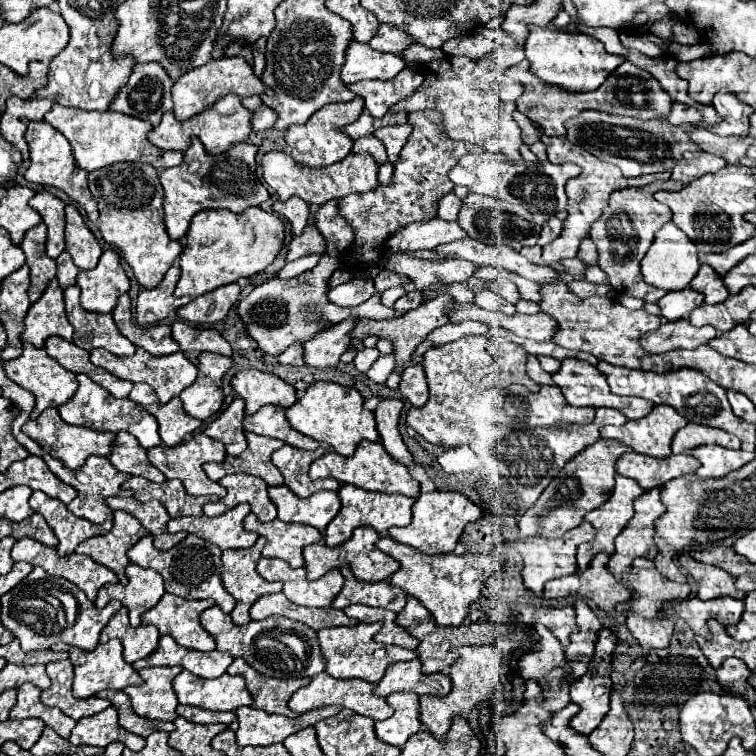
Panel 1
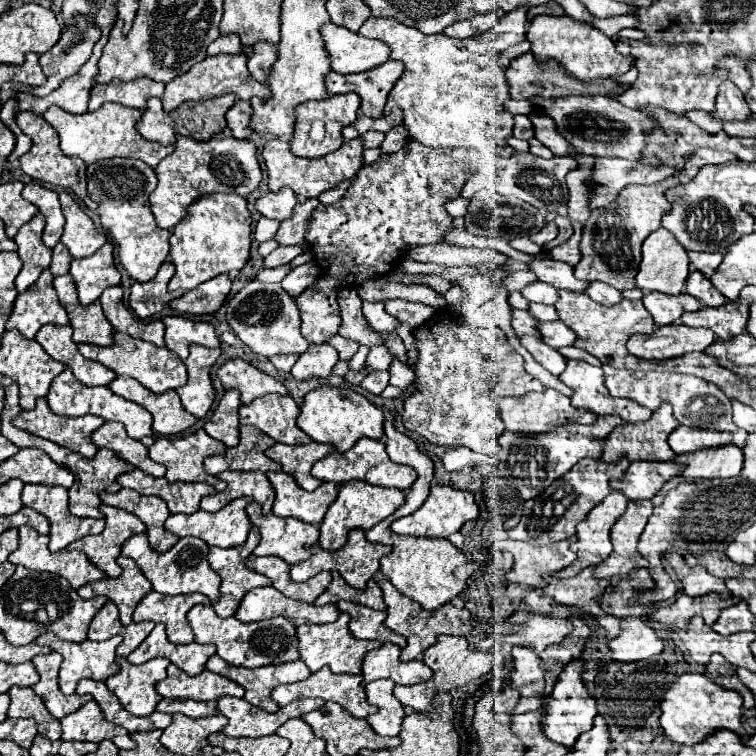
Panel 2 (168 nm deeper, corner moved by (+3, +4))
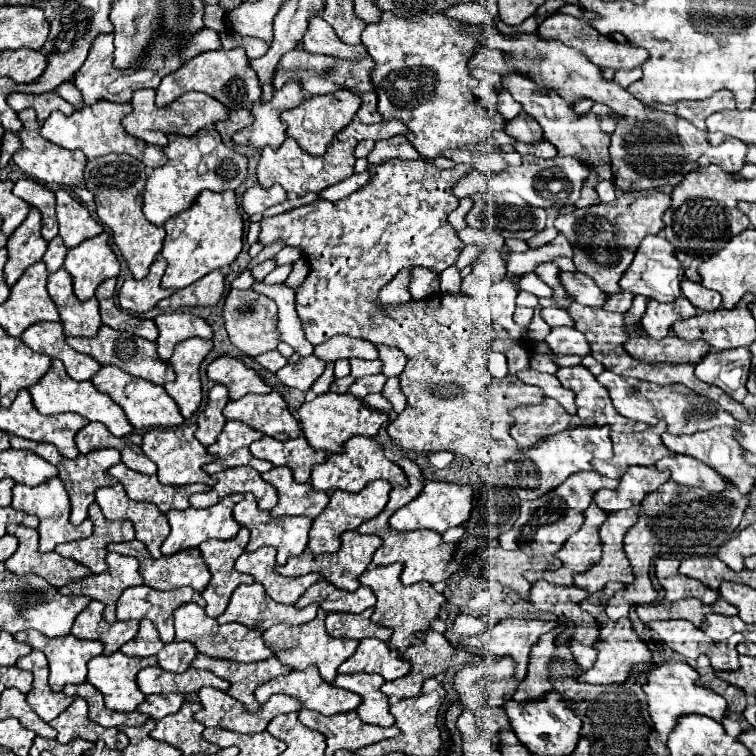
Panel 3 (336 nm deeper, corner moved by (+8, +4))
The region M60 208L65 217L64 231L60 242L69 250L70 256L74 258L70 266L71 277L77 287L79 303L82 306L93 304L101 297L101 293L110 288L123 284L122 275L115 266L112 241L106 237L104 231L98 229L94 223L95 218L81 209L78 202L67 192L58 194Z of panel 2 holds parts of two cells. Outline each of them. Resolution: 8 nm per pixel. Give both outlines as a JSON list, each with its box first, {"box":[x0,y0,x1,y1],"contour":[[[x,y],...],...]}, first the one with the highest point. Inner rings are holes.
[{"box":[58,192,108,259],"contour":[[[67,192],[58,194],[60,208],[65,217],[64,231],[60,242],[74,259],[88,258],[108,242],[104,231],[98,229],[95,218],[81,209],[78,202]]]},{"box":[69,240,123,306],"contour":[[[108,240],[88,258],[72,260],[69,274],[75,282],[82,306],[98,301],[101,293],[110,286],[123,284],[122,275],[115,266],[113,246]]]}]

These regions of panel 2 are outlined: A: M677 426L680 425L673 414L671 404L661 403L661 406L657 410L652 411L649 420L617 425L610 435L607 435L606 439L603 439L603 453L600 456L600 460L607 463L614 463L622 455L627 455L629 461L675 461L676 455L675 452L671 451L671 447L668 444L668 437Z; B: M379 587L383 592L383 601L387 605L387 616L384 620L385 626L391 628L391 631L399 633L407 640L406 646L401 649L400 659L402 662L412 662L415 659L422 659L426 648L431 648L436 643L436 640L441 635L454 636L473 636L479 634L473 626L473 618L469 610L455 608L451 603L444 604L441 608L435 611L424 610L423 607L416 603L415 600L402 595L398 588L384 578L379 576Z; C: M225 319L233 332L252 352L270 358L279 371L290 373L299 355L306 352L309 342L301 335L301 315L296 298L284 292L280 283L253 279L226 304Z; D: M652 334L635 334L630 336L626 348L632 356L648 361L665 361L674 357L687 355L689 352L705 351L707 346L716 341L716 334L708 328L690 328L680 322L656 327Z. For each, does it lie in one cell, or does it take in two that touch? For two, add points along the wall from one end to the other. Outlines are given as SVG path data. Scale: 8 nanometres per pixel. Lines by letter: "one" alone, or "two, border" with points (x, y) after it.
A: one
B: one
C: two, border (298, 355), (292, 352), (275, 354), (269, 357)
D: one

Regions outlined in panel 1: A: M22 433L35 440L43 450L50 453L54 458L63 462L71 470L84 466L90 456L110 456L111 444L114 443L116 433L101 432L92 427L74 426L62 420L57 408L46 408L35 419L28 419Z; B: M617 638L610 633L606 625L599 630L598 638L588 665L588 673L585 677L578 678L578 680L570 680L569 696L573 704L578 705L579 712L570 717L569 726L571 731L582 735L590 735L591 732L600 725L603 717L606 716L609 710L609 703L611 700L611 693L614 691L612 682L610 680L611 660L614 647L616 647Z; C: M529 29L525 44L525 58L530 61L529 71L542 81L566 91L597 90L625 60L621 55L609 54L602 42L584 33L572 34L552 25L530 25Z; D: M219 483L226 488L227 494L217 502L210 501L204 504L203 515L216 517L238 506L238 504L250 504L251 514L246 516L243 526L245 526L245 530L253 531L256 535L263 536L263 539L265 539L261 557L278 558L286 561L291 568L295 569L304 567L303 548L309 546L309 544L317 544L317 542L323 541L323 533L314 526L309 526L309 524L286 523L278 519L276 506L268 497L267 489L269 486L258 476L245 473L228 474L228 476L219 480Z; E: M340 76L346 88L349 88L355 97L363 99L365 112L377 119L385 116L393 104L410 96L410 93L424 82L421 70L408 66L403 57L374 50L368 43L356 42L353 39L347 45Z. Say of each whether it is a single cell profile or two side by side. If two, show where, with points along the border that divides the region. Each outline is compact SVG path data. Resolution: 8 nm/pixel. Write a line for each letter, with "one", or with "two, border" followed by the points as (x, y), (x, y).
A: one
B: one
C: one
D: two, border (251, 513), (261, 521), (269, 521), (277, 517)
E: two, border (406, 66), (388, 79), (361, 79), (345, 84)

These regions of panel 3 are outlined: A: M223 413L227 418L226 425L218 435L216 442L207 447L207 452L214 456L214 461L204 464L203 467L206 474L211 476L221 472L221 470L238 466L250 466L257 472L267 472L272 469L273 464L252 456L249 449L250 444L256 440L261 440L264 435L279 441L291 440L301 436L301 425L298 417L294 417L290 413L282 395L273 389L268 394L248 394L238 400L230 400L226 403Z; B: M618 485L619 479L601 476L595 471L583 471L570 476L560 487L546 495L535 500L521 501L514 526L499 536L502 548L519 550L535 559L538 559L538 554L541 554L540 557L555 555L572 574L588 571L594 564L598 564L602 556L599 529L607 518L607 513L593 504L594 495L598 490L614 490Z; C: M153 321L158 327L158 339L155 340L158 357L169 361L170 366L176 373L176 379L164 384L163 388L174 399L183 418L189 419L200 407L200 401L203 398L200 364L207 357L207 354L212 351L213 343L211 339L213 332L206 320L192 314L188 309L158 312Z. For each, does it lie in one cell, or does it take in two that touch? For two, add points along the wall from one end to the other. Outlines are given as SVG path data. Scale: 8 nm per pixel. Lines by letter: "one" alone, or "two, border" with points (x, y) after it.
A: two, border (227, 420), (239, 419), (265, 434)
B: two, border (592, 503), (583, 511), (583, 521), (580, 527), (555, 554)
C: two, border (210, 340), (196, 336), (183, 339), (173, 348), (169, 361)

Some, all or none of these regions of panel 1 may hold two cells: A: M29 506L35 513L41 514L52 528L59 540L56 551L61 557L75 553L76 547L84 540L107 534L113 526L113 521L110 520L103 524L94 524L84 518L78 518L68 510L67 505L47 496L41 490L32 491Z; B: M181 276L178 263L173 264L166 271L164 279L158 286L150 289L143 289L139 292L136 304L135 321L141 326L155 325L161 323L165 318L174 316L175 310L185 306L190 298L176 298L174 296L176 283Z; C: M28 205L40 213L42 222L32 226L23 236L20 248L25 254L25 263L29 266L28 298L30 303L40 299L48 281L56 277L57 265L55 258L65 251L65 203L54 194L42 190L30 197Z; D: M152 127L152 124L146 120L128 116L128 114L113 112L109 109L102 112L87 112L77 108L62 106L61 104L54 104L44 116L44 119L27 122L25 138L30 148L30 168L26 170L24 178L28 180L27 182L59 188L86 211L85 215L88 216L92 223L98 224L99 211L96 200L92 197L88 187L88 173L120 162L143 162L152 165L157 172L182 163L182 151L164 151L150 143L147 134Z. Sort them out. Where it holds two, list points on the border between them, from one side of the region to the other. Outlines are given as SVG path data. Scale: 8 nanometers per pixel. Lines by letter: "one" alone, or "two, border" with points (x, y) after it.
A: one
B: one
C: two, border (44, 221), (46, 227), (45, 251), (54, 259)
D: two, border (42, 119), (65, 137), (74, 162), (89, 172)

